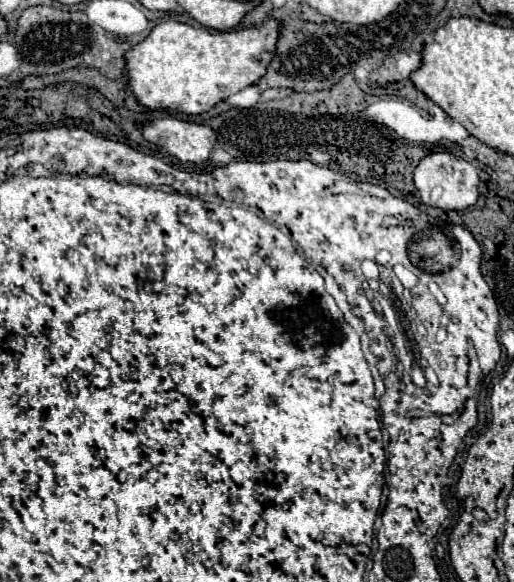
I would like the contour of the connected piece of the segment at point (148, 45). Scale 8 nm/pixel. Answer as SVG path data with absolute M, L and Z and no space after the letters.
M174 20L158 22L150 36L132 46L124 56L128 86L138 104L150 110L202 114L238 90L256 84L274 56L276 40L276 20L266 20L260 28L230 32L194 28Z

